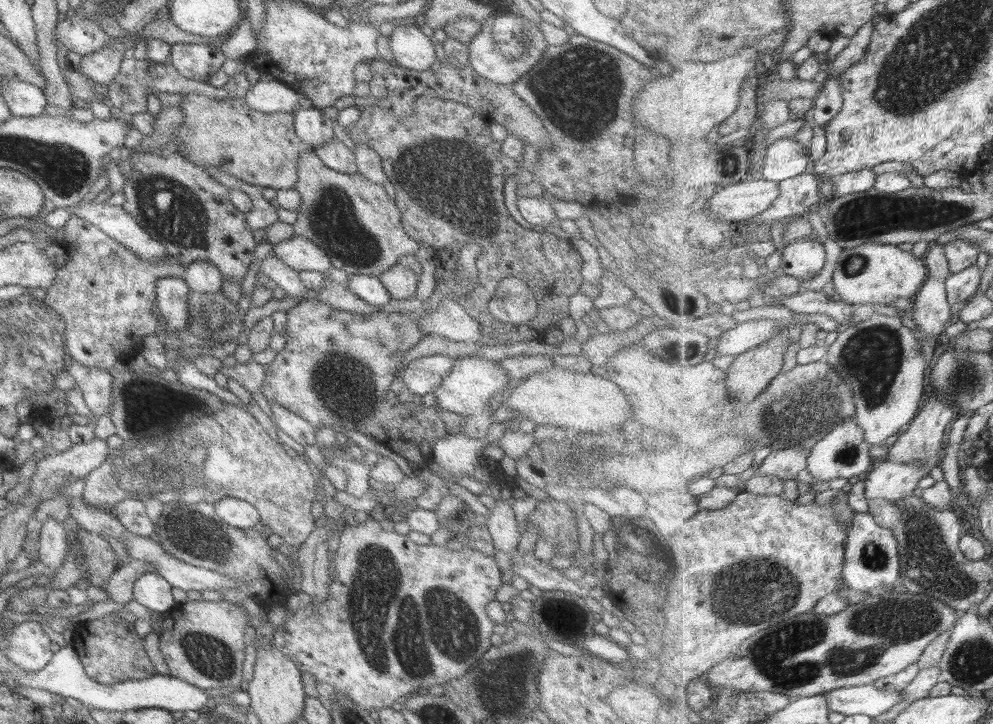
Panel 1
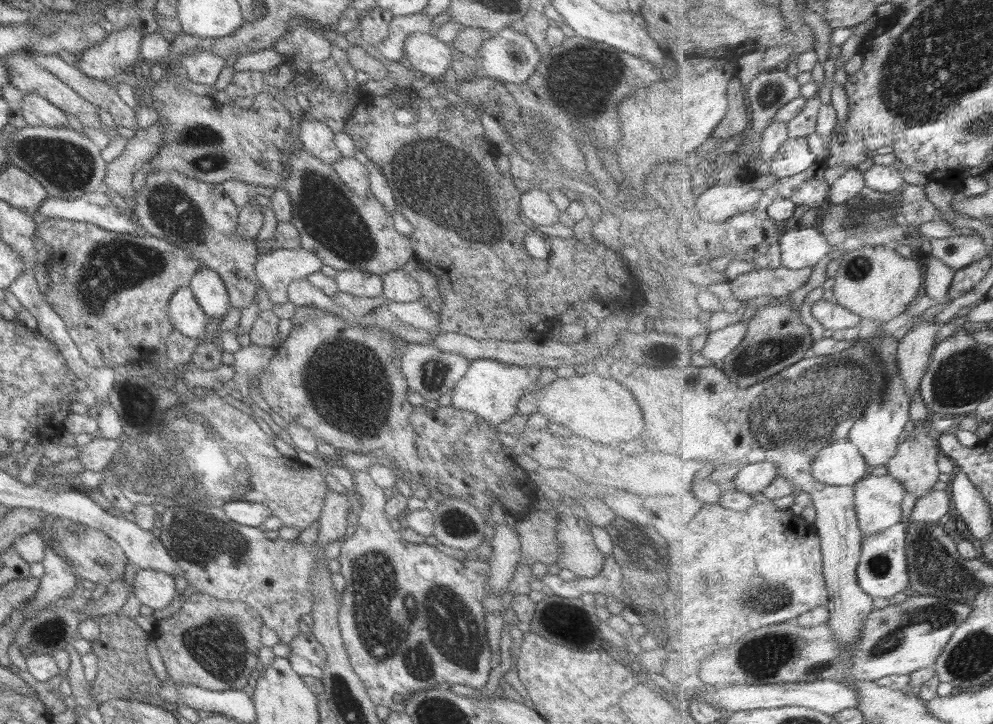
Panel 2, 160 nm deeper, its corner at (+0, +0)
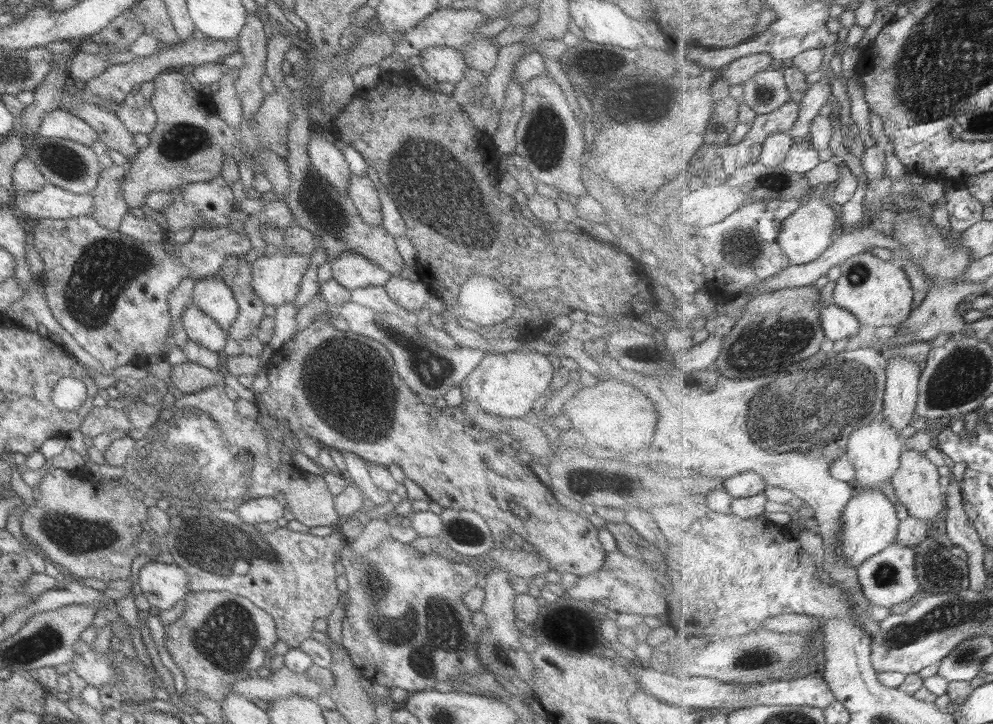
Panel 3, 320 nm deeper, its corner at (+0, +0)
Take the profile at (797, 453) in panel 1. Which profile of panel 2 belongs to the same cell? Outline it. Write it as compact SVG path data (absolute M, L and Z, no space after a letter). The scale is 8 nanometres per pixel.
M761 461L742 467L733 478L734 488L747 494L762 493L763 489L769 486L777 477L781 477L779 467L775 463Z

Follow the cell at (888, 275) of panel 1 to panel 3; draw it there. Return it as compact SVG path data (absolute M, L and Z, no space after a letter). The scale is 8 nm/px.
M865 251L849 258L841 266L842 274L835 281L833 304L852 313L861 325L873 327L901 326L911 315L913 308L913 290L909 276L903 268L892 260L882 260Z

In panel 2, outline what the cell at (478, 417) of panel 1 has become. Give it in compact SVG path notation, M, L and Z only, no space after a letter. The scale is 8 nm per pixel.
M479 359L469 362L465 375L449 390L451 408L475 414L494 427L501 422L516 420L515 405L538 380L538 366L507 366L493 360Z

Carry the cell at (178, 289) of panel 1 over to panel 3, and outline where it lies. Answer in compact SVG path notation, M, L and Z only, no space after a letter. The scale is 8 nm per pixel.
M191 302L181 313L181 326L186 338L213 353L222 354L227 333L199 311Z

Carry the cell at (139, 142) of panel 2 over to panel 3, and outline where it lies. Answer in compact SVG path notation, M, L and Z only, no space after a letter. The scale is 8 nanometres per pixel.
M125 156L127 162L123 165L112 165L101 170L91 195L91 214L99 226L107 230L117 231L119 223L127 213L128 206L120 195L120 180L132 158Z

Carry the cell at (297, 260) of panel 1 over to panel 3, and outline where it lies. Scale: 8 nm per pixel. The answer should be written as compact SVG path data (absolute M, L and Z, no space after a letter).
M277 252L257 257L250 264L252 293L265 306L293 302L310 257L309 254L281 255Z

